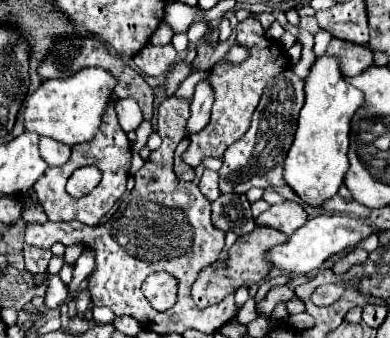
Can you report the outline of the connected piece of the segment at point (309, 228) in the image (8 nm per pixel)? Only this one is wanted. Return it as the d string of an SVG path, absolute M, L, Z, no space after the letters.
M321 214L311 218L305 226L301 226L299 230L295 230L293 236L289 236L289 240L285 244L277 244L273 246L273 250L269 250L267 260L273 268L285 270L285 272L311 272L315 268L319 268L331 254L343 252L349 246L357 244L361 238L369 236L373 232L373 228L367 224L367 220L361 218L351 218L351 216L341 216L341 214Z

